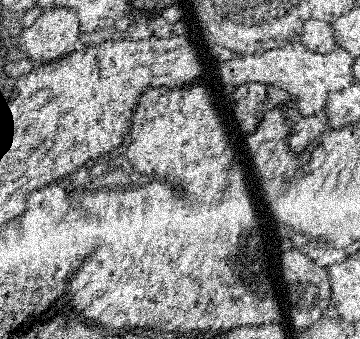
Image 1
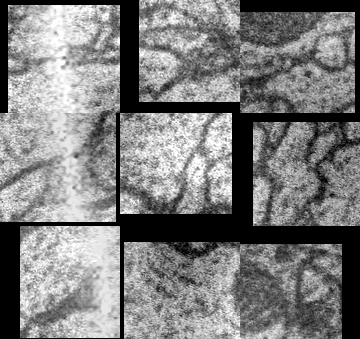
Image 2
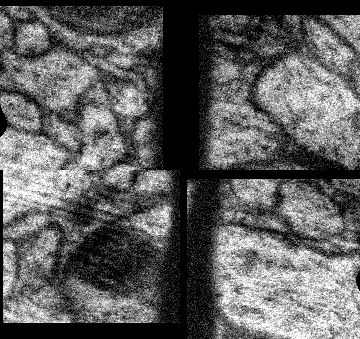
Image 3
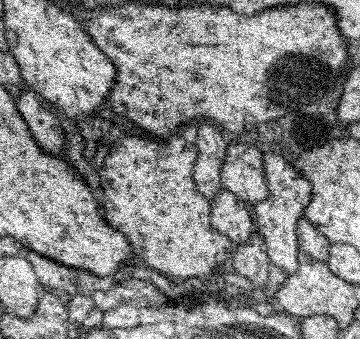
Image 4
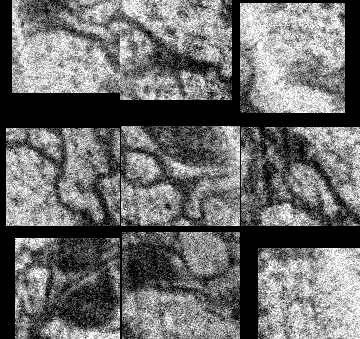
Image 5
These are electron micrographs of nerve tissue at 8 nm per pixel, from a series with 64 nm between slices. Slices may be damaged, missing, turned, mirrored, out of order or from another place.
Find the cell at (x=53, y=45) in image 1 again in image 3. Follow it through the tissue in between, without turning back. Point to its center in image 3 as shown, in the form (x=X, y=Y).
(x=314, y=215)

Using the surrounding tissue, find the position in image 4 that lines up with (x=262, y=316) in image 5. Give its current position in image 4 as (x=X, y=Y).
(x=256, y=67)

